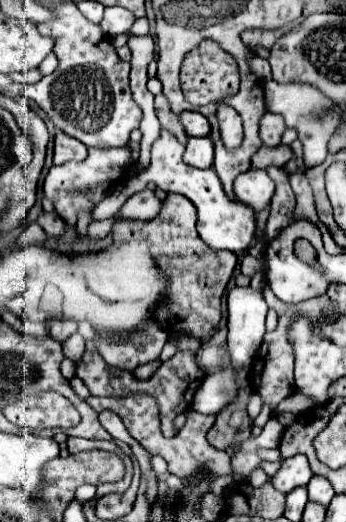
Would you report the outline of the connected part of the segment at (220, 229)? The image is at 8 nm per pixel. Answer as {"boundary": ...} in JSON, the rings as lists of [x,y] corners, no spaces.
{"boundary":[[[162,131],[160,139],[152,145],[150,167],[142,175],[130,179],[126,185],[118,185],[108,197],[104,197],[94,207],[92,221],[102,221],[108,217],[114,217],[116,211],[124,205],[124,201],[130,195],[142,191],[146,183],[156,183],[158,189],[162,189],[164,193],[182,193],[184,197],[188,197],[194,203],[194,207],[198,209],[198,233],[206,245],[210,245],[212,249],[226,249],[232,253],[240,253],[240,251],[250,249],[250,245],[254,241],[254,233],[256,233],[254,211],[248,205],[232,203],[226,197],[226,193],[220,185],[220,179],[216,177],[216,171],[212,167],[210,169],[196,169],[192,165],[186,165],[182,161],[182,153],[184,153],[184,147],[168,131]]]}

